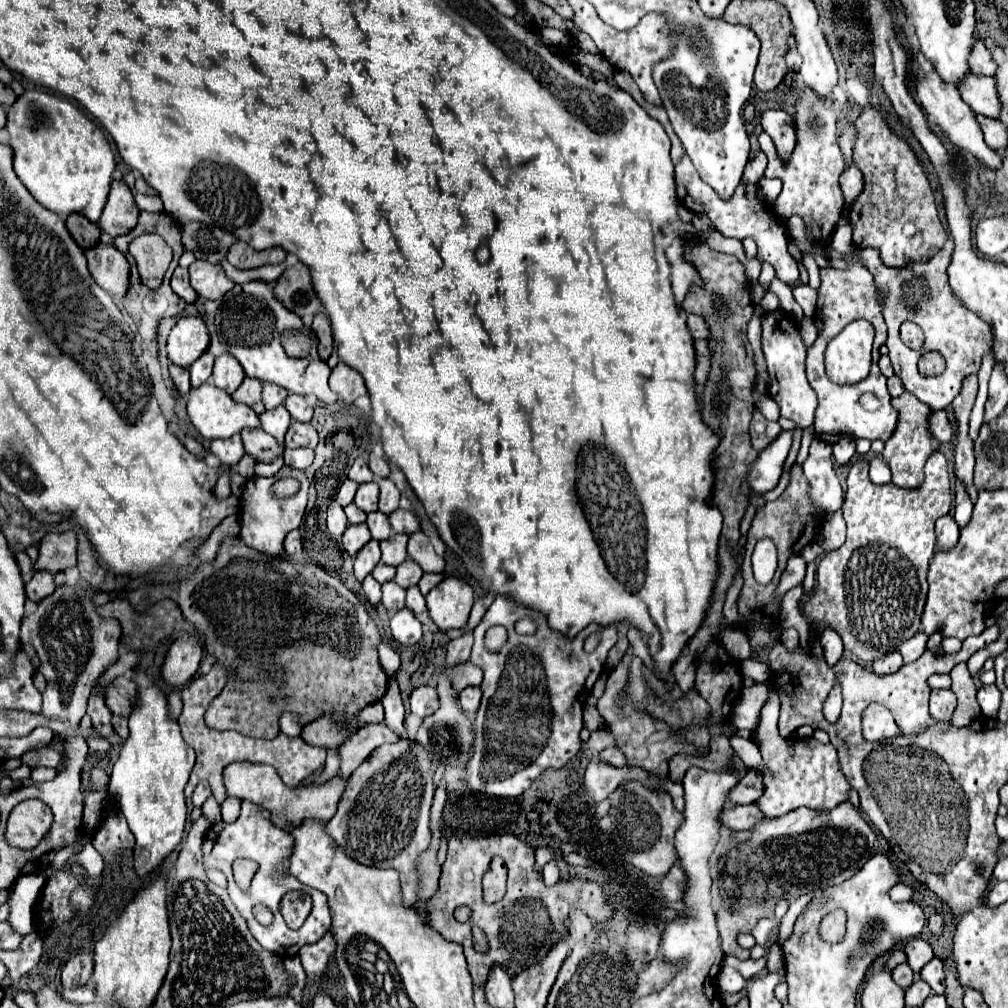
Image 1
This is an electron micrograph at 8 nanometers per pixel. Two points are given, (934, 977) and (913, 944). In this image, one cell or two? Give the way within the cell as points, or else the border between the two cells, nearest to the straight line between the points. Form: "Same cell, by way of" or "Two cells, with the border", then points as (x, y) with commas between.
Two cells, with the border (918, 977), (920, 971), (922, 970), (922, 967), (924, 967), (924, 965), (927, 965), (935, 956)

